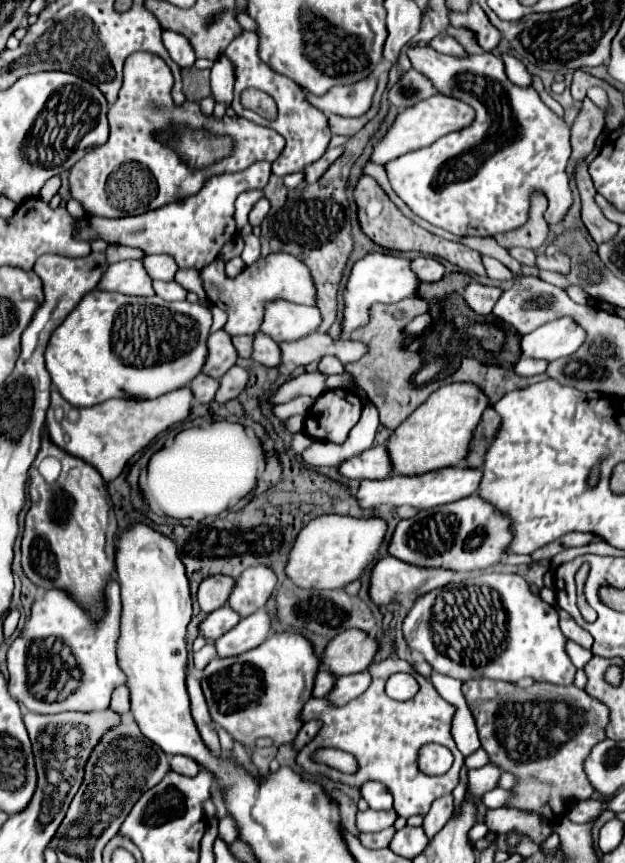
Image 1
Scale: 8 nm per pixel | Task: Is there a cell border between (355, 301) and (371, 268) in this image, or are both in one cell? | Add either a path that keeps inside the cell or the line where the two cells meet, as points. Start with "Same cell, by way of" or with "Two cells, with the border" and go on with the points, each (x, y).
Same cell, by way of (363, 285)

